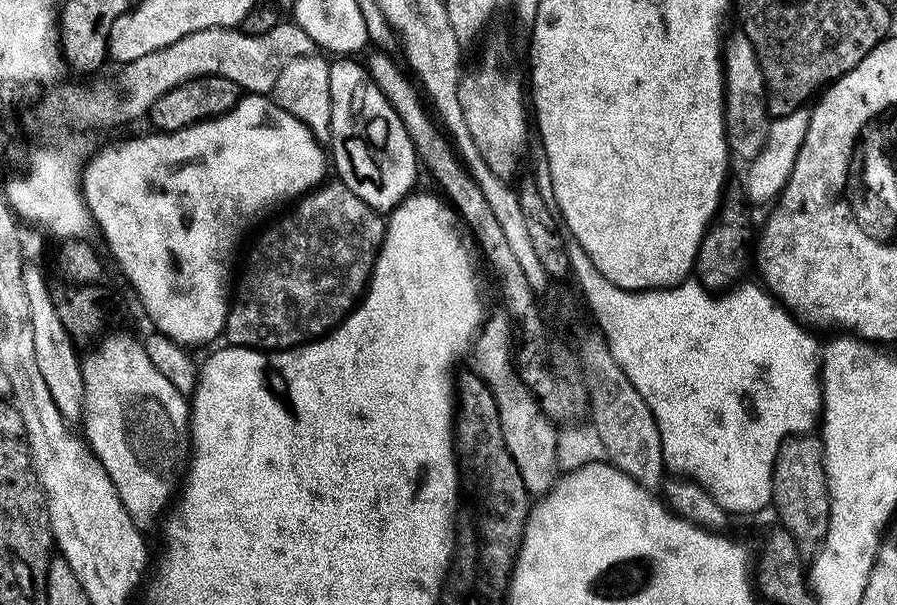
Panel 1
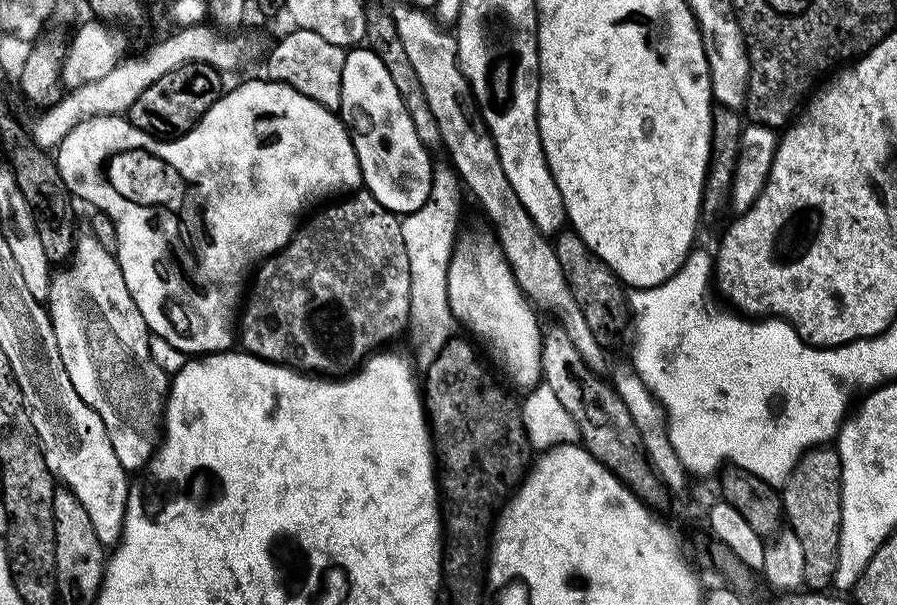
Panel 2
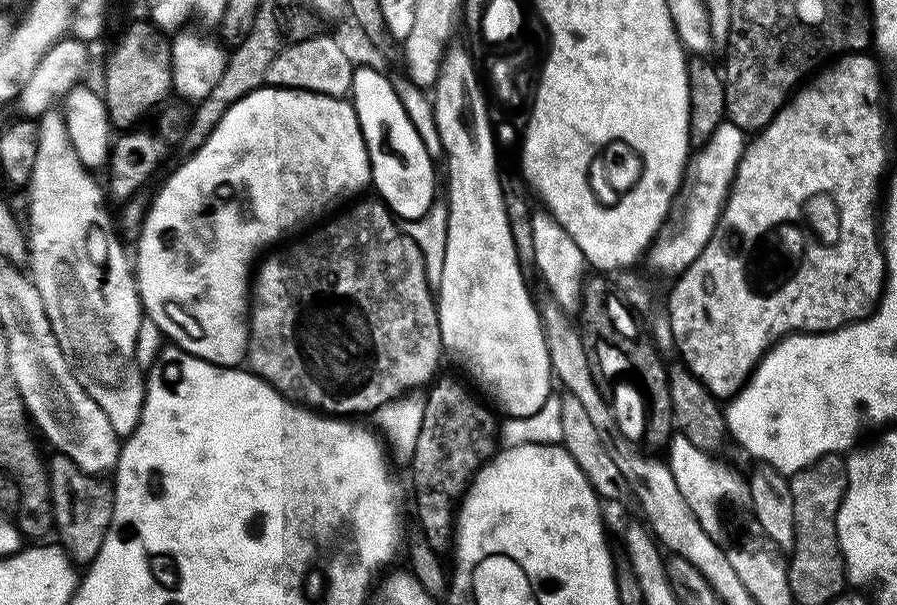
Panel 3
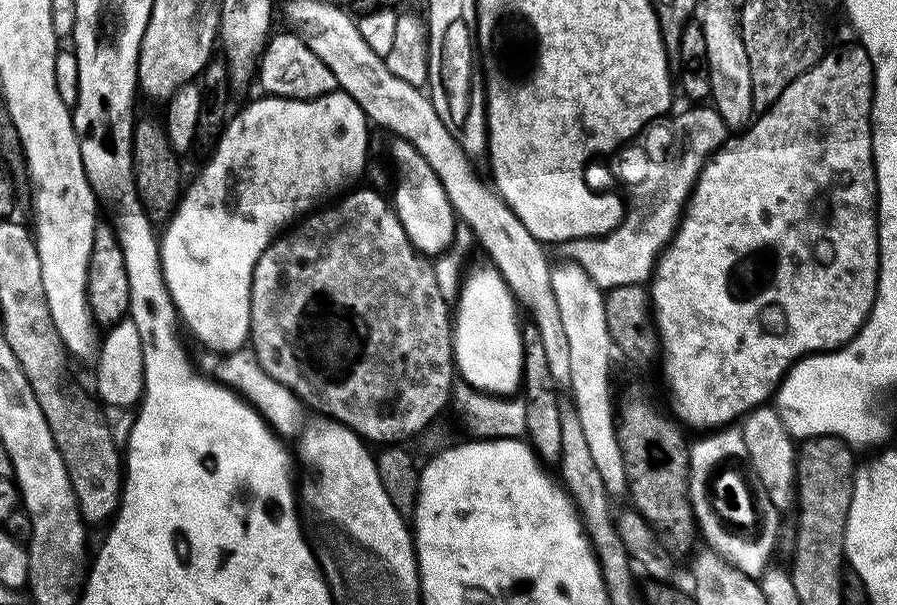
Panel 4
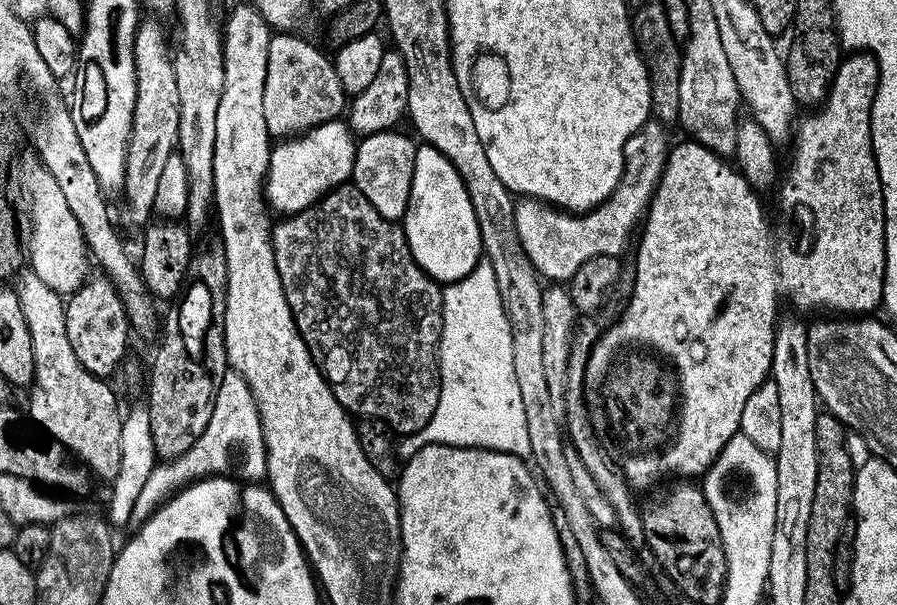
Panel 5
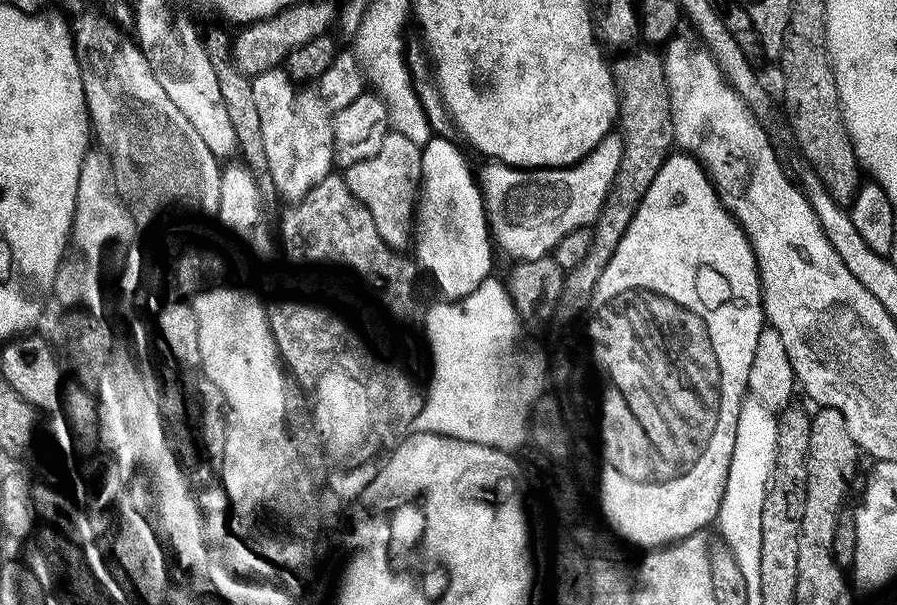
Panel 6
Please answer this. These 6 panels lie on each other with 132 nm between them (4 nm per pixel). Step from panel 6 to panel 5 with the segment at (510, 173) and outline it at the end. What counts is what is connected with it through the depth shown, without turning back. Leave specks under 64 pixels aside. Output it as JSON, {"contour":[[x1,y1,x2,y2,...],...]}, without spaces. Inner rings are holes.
{"contour":[[639,135,632,136,624,150,624,177,620,179,620,185,612,191,612,197,604,200,598,207,591,212,583,214,573,214,565,212,543,200,534,200,531,198,520,198,515,201,513,210,513,226,516,231,516,240,518,248,526,257,527,261,543,279,548,282,568,282,572,275,579,270,590,258,599,256,621,255,620,251,628,244,628,235,632,232,632,227,637,227,641,218,648,209,645,198,656,191,656,185,660,181,660,174,664,170,664,161,666,156,666,144,656,140,653,144,643,144]]}

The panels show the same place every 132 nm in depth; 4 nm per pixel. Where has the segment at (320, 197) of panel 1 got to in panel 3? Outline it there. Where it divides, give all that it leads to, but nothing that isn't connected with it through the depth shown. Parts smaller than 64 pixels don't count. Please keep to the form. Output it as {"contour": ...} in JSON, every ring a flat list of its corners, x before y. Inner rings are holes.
{"contour":[[376,198,364,199,357,199,353,203,357,203,353,208,338,213,333,220,326,221,321,228,314,229,309,236,294,241,289,248,284,248,281,252,274,253,273,256,265,255,255,269,254,283,250,288,254,303,250,308,248,350,246,353,247,367,256,375,261,376,271,388,283,392,289,400,303,402,321,413,335,414,340,418,351,417,353,415,351,412,375,413,376,409,386,402,396,400,400,396,419,389,421,387,419,384,426,383,425,385,427,385,441,371,439,368,442,345,440,342,440,323,436,313,437,297,434,295,433,285,428,282,422,250,418,250,414,238,410,238,404,233,397,217,389,212,387,204]]}

